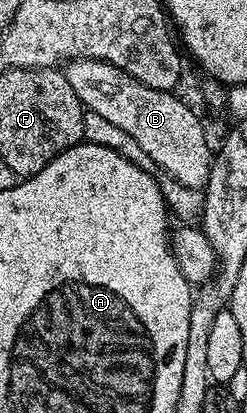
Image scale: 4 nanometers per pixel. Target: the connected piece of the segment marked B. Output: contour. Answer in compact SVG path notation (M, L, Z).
M70 59L64 64L63 74L71 89L75 89L82 107L91 113L99 113L99 117L111 121L111 125L119 125L119 129L143 149L154 168L162 167L174 183L204 188L211 164L209 139L200 117L177 93L151 89L123 69L94 59Z

